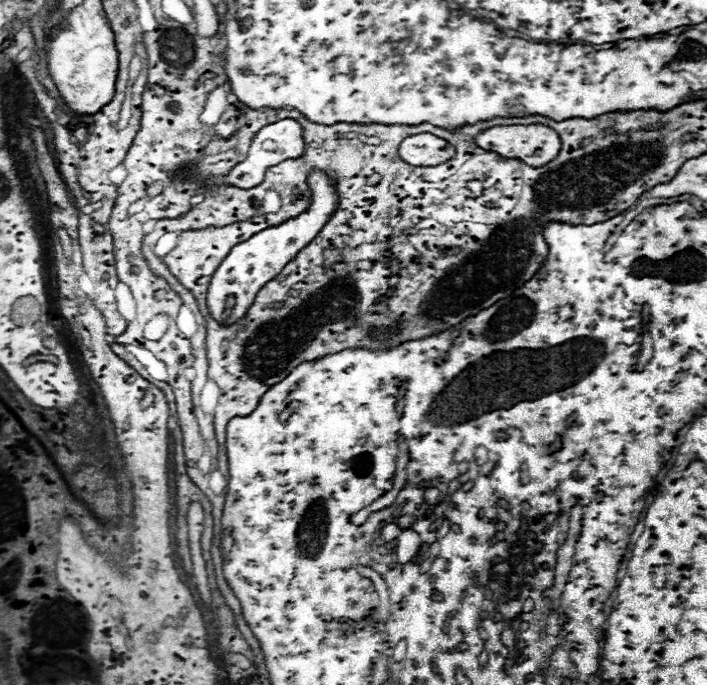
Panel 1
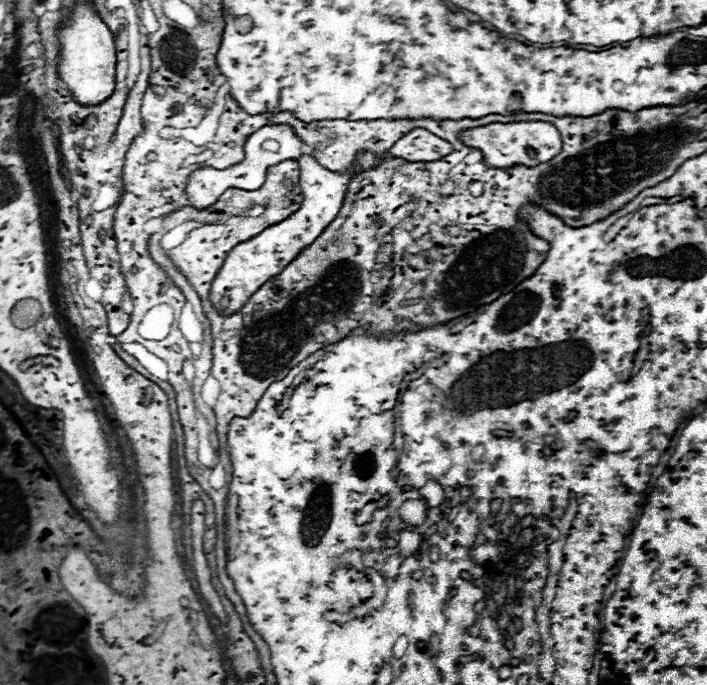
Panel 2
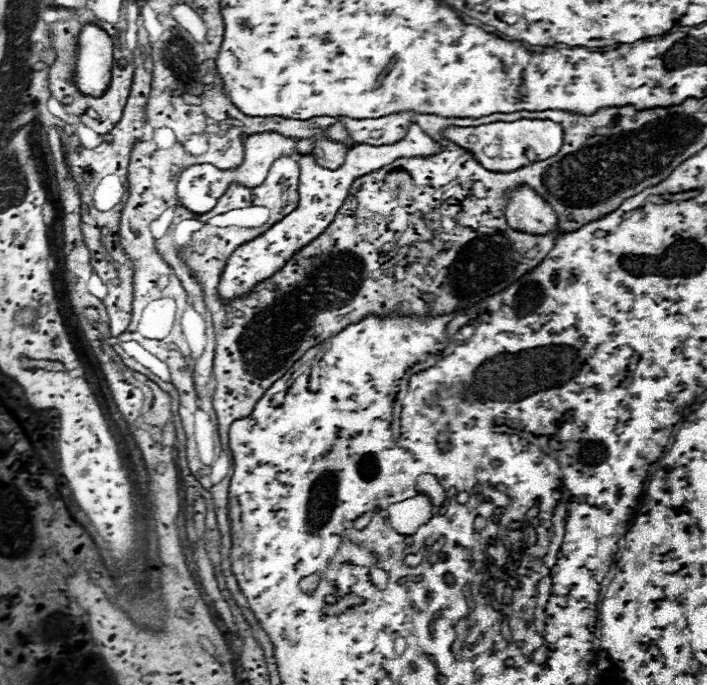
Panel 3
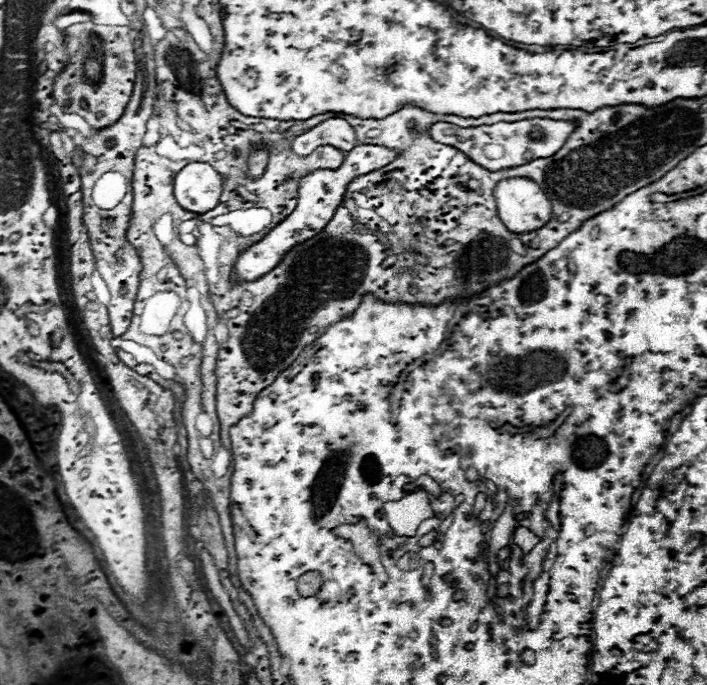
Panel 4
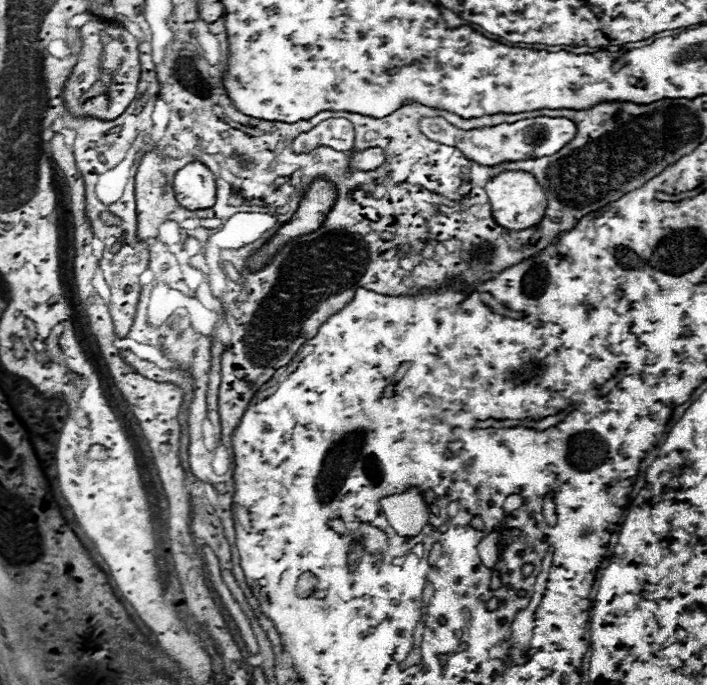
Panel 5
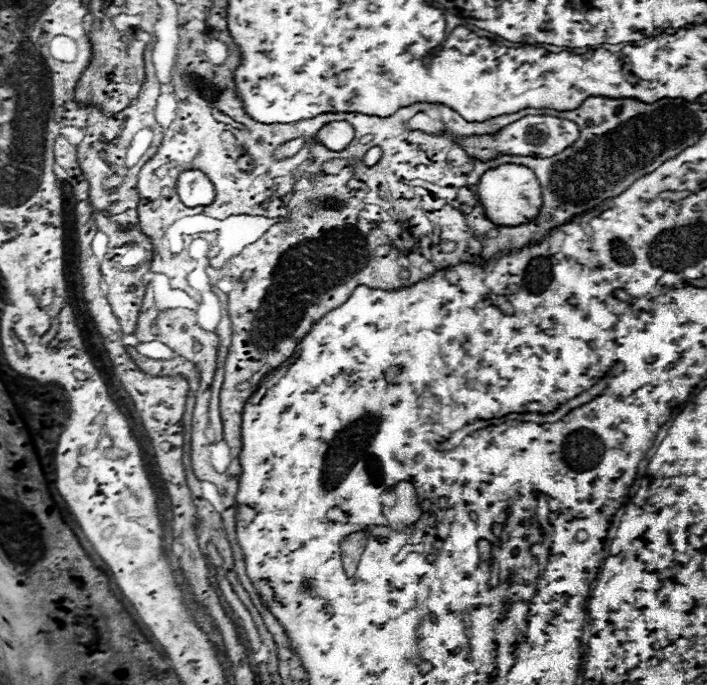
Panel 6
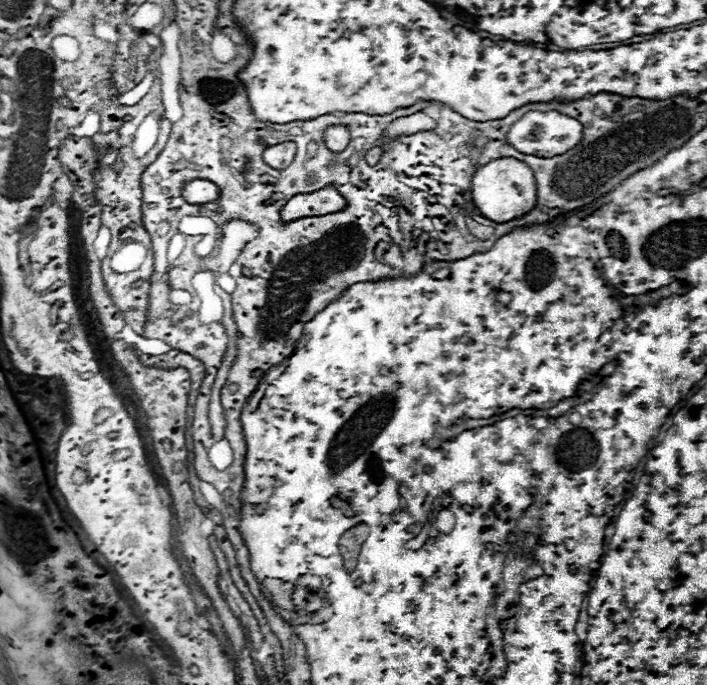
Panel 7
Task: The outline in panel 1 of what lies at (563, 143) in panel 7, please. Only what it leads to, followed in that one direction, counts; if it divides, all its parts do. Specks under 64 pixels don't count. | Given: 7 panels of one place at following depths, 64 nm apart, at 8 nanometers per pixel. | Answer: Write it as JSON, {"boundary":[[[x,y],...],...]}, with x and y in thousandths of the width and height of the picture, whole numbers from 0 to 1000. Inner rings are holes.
{"boundary":[[[724,181],[724,184],[696,184],[690,190],[682,190],[673,201],[670,210],[690,219],[690,222],[702,222],[707,231],[721,234],[738,234],[747,242],[764,245],[767,239],[775,239],[778,234],[784,234],[784,228],[789,228],[792,222],[792,199],[786,196],[786,190],[769,184],[769,181]]]}

